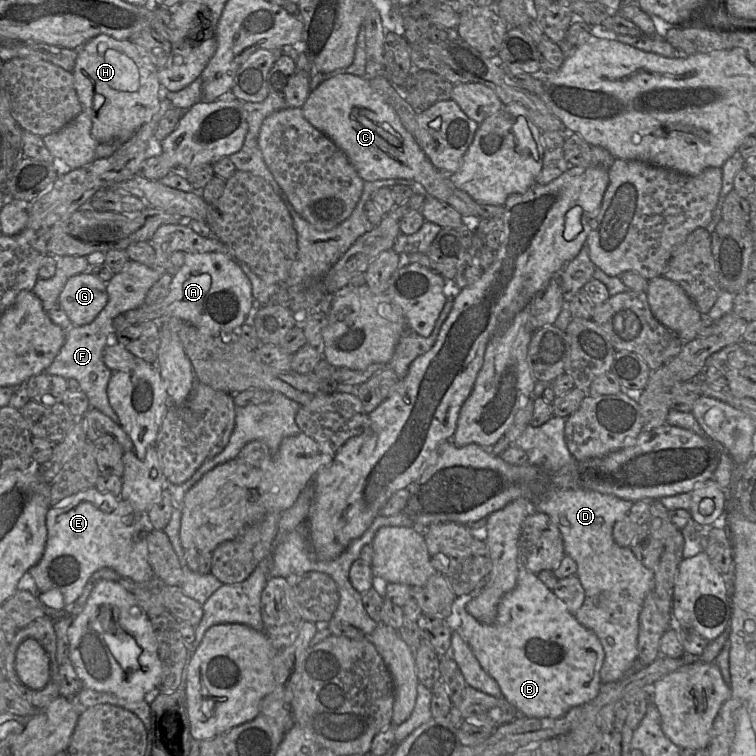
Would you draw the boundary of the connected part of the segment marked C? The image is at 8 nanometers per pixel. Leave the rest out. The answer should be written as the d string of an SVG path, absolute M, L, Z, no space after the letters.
M345 73L325 80L311 91L301 109L304 118L345 154L364 181L409 179L416 182L418 188L424 191L426 195L433 196L454 207L465 218L465 221L478 219L478 203L468 193L457 188L449 174L432 165L416 138L405 129L394 109L370 86L369 79L366 76L359 77Z

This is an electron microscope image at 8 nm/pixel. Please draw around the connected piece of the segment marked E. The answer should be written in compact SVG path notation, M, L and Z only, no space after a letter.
M96 488L80 491L49 509L46 529L43 555L28 571L36 586L36 593L56 590L63 596L64 608L69 607L81 596L95 572L110 568L124 579L161 587L164 604L176 620L193 627L200 623L203 605L184 595L180 587L166 586L156 577L148 557L147 536L153 529L147 515L121 497L101 493Z

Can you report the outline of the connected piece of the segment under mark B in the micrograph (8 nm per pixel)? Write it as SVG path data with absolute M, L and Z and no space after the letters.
M523 567L519 568L516 586L507 592L499 601L494 623L482 623L470 615L466 611L466 608L463 608L461 612L461 626L459 628L459 634L462 636L463 640L468 643L483 669L496 680L503 697L517 709L519 712L518 716L560 718L570 709L593 700L597 696L601 687L602 682L600 678L600 670L604 662L605 653L599 638L593 631L584 627L577 621L575 615L565 607L551 589L539 580L537 574L531 573Z

